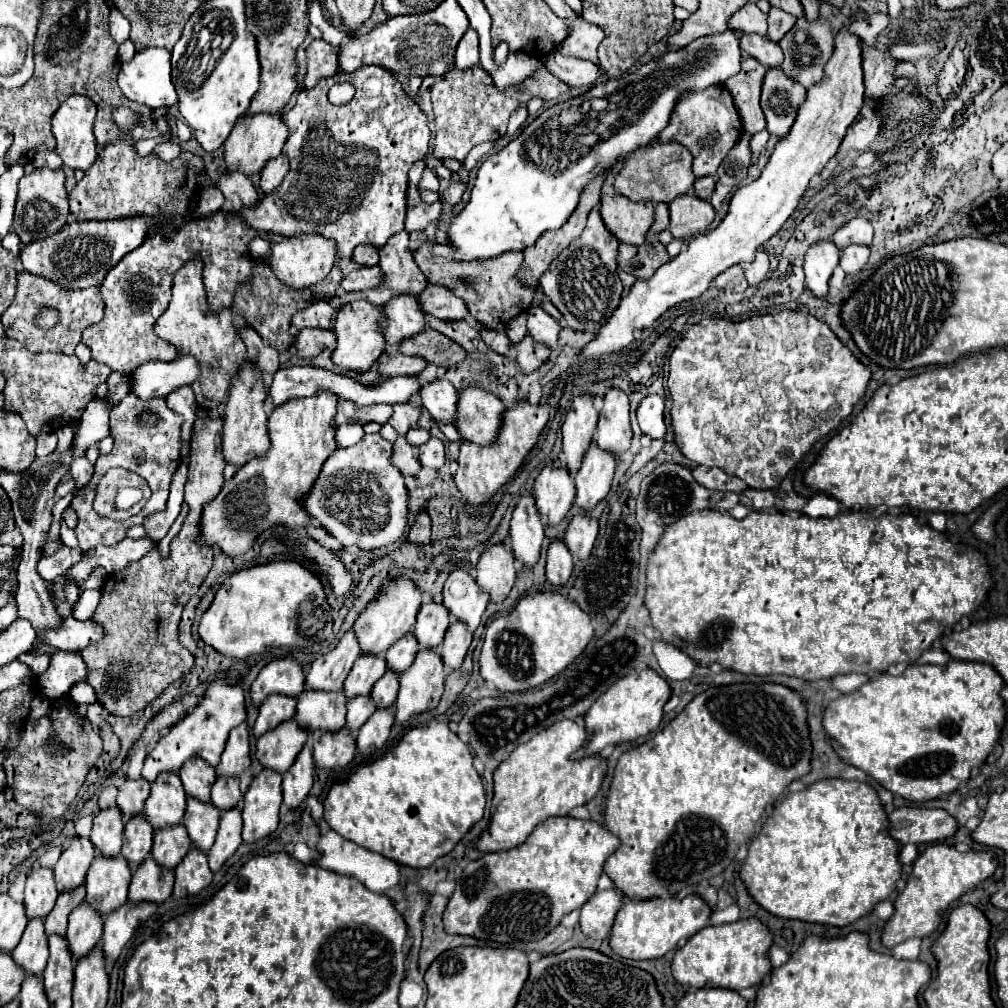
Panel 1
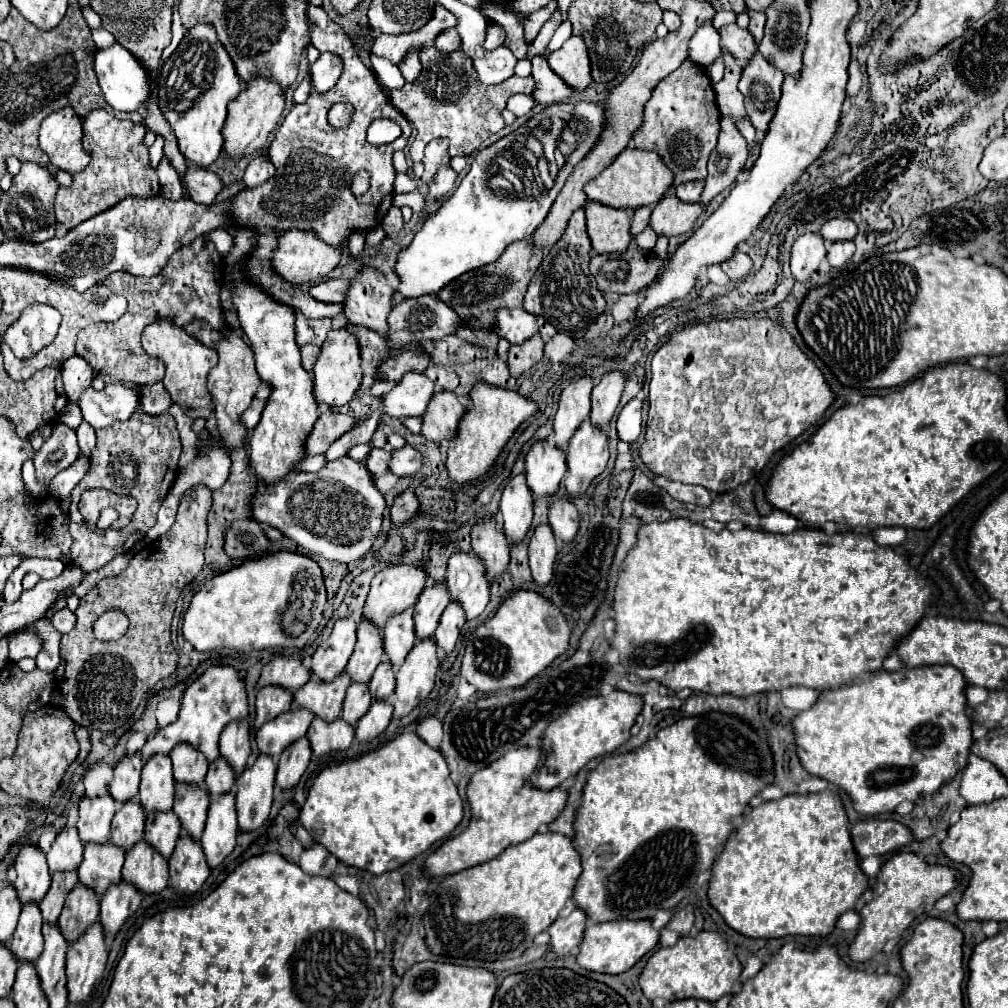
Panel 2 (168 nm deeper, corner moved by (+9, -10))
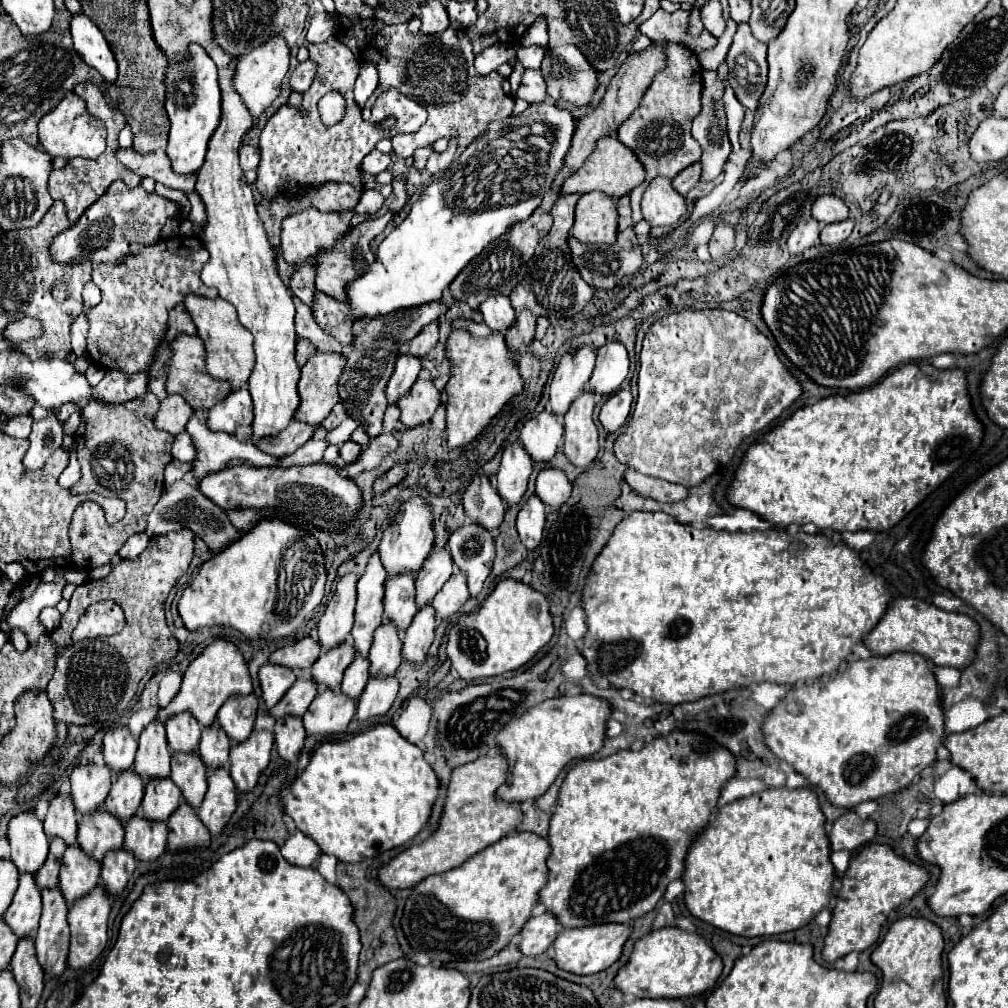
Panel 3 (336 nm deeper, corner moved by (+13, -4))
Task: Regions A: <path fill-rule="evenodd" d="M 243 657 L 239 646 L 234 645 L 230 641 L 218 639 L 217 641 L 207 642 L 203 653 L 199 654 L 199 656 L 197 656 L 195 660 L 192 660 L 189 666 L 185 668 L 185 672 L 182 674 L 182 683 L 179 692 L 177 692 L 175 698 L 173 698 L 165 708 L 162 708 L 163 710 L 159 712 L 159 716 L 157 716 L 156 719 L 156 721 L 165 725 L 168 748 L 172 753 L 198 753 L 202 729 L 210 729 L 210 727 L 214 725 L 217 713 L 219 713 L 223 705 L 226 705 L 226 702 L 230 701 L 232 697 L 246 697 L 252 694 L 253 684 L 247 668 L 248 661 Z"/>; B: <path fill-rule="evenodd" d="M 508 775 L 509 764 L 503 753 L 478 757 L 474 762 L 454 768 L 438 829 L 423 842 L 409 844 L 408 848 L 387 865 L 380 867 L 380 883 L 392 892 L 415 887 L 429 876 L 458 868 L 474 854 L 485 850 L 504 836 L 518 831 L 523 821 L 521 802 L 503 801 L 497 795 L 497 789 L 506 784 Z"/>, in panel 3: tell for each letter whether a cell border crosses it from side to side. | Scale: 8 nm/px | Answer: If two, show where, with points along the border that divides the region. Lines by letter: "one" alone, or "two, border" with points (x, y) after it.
A: two, border (165, 724), (172, 716), (181, 712), (187, 712), (202, 728)
B: one

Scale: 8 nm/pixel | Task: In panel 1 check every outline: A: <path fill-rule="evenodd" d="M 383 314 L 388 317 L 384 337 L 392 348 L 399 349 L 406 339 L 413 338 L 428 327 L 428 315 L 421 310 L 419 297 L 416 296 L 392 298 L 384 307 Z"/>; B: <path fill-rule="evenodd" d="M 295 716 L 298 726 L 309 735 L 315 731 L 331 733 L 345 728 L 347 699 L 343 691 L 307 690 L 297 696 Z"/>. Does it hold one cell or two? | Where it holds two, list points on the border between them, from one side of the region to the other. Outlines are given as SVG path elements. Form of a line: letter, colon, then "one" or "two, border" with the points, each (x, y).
A: one
B: one

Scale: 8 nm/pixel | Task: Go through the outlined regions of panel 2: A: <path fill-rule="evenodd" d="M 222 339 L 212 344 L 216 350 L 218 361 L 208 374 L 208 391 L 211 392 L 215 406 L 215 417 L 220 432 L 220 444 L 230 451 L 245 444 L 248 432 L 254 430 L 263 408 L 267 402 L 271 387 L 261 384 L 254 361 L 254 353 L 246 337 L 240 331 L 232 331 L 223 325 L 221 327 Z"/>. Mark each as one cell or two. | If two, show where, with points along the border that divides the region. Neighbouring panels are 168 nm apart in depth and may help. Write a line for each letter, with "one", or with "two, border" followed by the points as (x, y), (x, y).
A: two, border (261, 384), (256, 389), (249, 406), (239, 418), (239, 421), (248, 431)

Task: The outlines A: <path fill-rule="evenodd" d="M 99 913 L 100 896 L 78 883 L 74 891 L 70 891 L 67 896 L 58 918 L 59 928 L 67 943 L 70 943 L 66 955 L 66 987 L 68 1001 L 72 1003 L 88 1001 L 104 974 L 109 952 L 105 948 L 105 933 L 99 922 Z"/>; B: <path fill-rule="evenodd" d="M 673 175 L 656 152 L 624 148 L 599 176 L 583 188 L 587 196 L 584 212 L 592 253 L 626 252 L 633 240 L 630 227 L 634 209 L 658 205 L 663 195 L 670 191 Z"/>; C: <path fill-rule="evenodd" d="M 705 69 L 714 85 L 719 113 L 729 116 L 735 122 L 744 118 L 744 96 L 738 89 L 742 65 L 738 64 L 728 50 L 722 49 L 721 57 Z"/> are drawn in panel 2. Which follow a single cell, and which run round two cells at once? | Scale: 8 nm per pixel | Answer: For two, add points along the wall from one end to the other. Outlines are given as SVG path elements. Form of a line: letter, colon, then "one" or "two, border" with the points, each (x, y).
A: two, border (98, 919), (84, 932), (70, 943)
B: two, border (587, 201), (589, 199), (596, 200), (611, 207), (631, 207), (633, 209)
C: two, border (721, 55), (724, 66), (723, 76), (713, 84)

